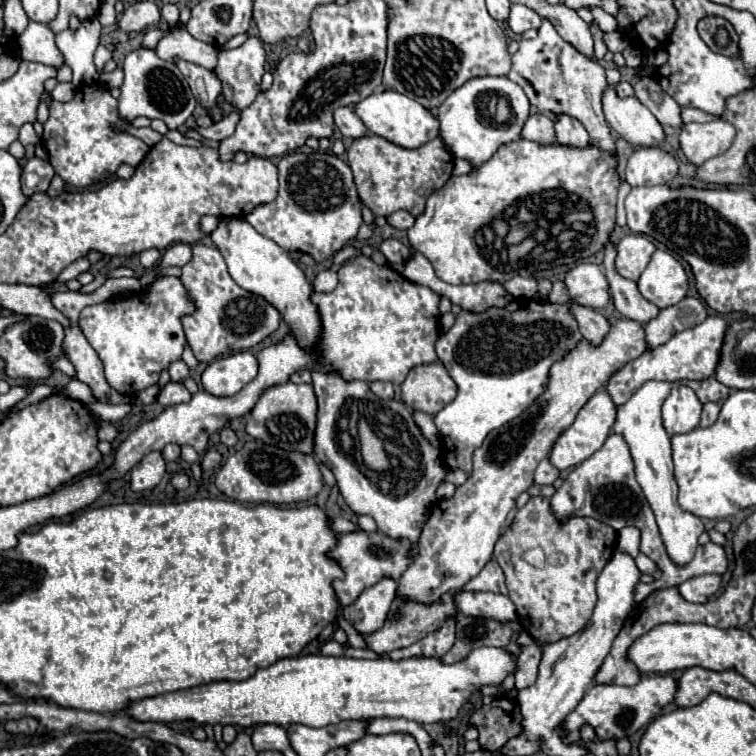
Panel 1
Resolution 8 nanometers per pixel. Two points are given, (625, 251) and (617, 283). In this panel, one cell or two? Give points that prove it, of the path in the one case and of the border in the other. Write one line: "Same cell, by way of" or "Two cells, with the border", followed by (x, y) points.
Two cells, with the border (615, 244), (616, 272), (618, 272), (620, 276), (623, 276), (628, 280), (637, 281)

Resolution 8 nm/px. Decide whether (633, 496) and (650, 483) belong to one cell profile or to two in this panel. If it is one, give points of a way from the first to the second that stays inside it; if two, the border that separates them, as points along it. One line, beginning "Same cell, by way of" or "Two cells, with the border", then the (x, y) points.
Two cells, with the border (622, 437), (630, 449), (635, 466), (636, 480), (642, 492), (644, 492), (646, 500), (648, 500), (649, 505), (652, 507), (663, 542)

